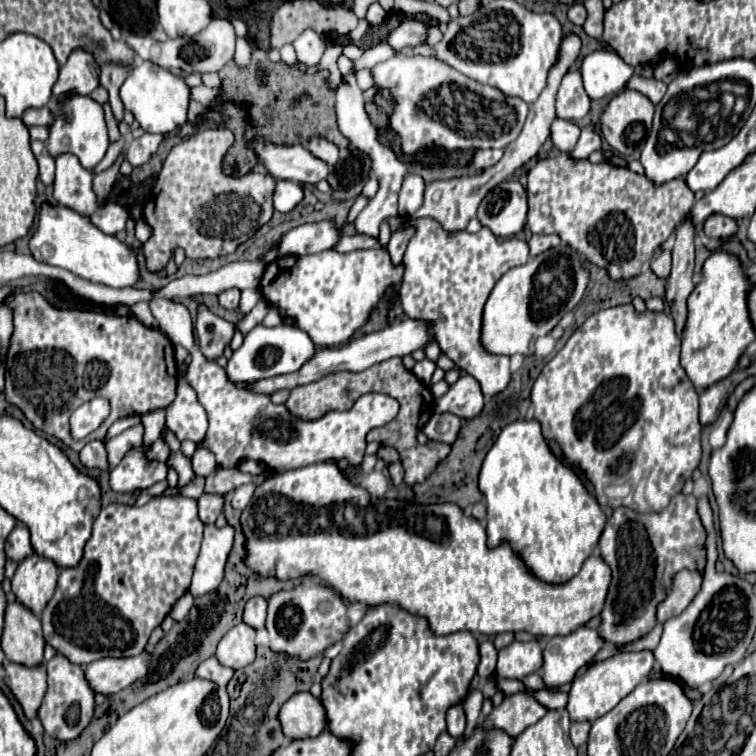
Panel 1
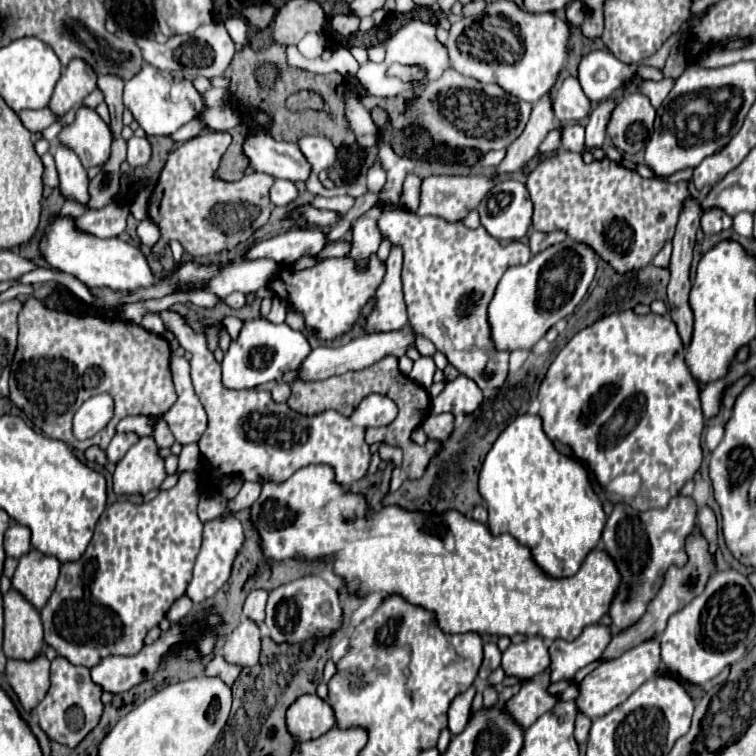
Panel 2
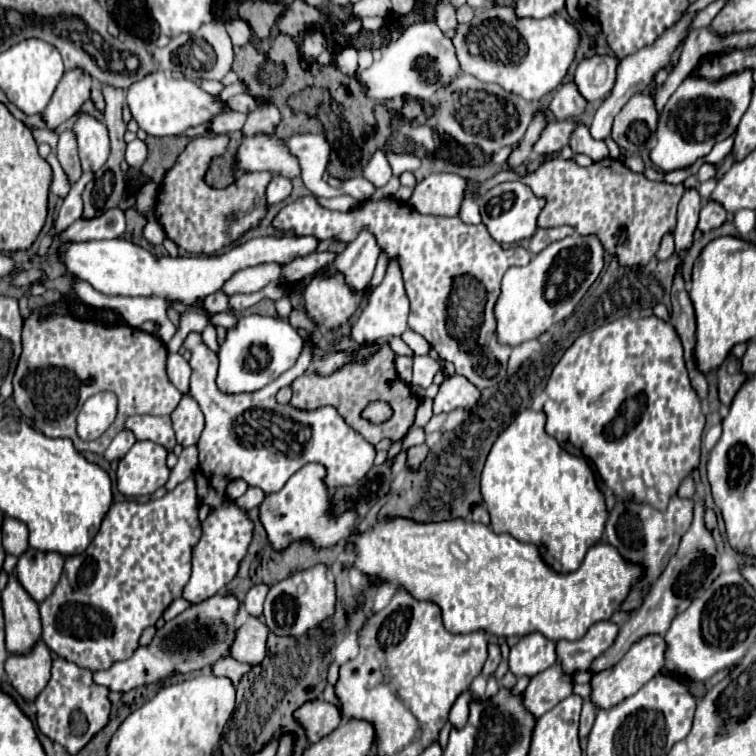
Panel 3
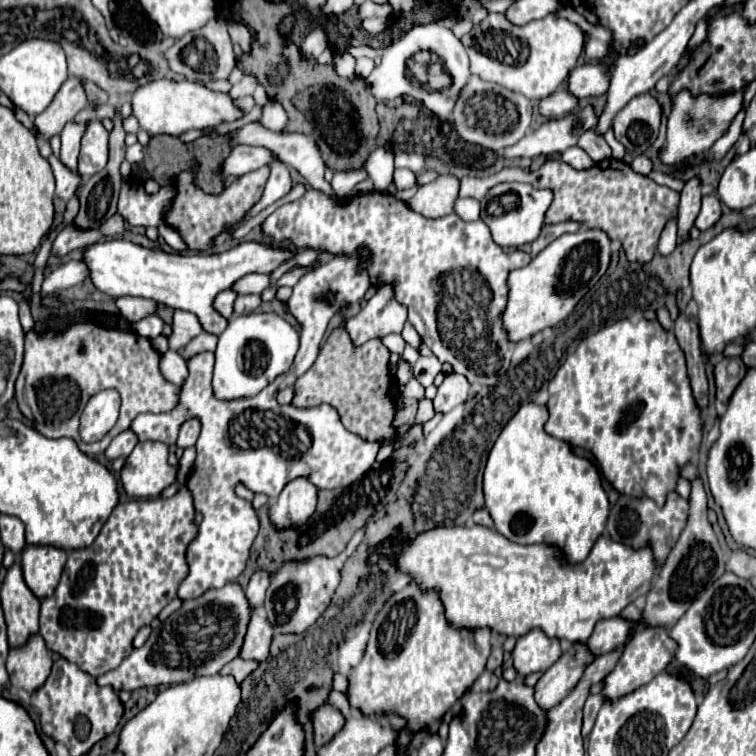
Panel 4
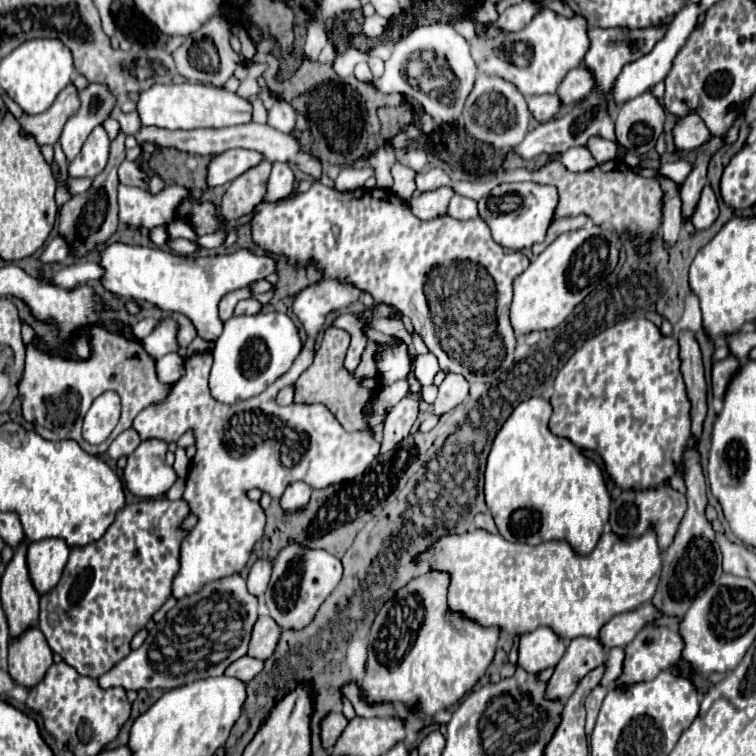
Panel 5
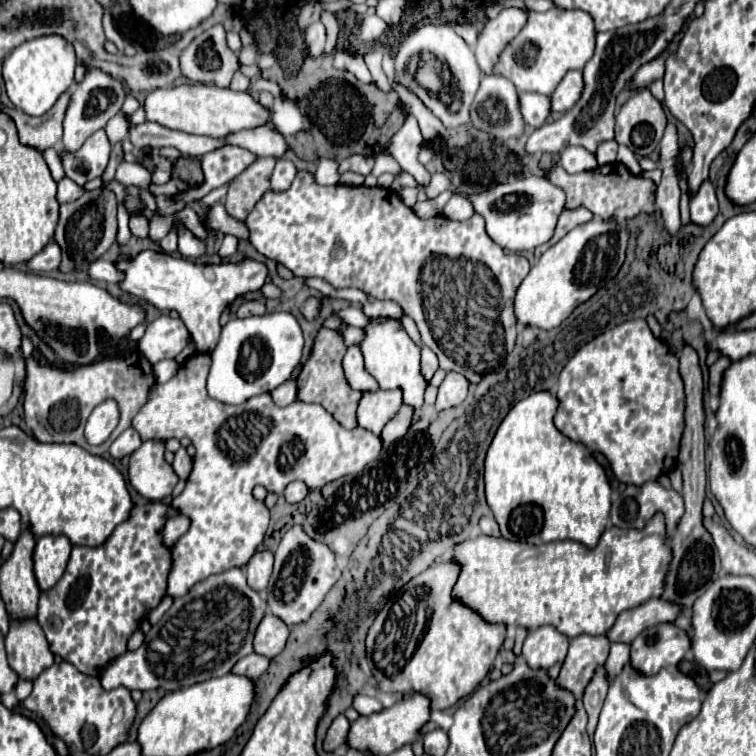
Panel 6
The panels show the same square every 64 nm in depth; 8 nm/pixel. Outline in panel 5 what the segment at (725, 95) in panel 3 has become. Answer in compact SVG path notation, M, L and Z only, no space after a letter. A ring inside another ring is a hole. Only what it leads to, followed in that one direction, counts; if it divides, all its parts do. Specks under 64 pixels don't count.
M690 114L682 120L678 120L678 124L674 126L674 144L680 150L696 150L700 144L704 144L706 140L710 140L710 132L704 126L704 122L696 116Z

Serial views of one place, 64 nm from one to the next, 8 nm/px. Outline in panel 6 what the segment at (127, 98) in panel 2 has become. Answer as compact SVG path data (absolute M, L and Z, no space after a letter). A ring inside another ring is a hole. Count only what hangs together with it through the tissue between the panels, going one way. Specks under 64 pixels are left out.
M206 84L158 88L148 94L144 110L150 122L158 122L166 128L188 132L188 134L202 134L216 138L224 138L248 128L266 126L272 120L272 112L266 106L262 106L258 100L254 100L252 94L234 92L230 88L206 86Z

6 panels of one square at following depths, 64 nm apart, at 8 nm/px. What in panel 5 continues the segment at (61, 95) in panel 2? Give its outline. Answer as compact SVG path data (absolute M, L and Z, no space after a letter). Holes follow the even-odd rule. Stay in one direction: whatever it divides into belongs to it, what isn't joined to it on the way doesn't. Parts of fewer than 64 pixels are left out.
M68 84L64 90L64 98L58 98L46 112L38 116L20 116L18 122L22 126L22 136L32 136L38 146L54 146L60 140L62 128L66 120L78 110L80 100L78 100L78 90L74 84Z

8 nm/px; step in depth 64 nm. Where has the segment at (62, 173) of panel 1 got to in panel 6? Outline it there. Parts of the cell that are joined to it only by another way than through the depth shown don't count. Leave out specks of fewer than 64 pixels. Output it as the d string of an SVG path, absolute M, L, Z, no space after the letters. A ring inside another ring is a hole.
M90 68L84 74L82 82L78 82L78 84L74 84L74 88L70 88L70 104L68 104L66 118L64 118L64 138L62 138L64 148L70 152L78 150L92 132L104 128L108 124L108 120L120 112L124 98L126 98L126 90L124 90L122 80L108 76L108 72L104 72L100 68Z

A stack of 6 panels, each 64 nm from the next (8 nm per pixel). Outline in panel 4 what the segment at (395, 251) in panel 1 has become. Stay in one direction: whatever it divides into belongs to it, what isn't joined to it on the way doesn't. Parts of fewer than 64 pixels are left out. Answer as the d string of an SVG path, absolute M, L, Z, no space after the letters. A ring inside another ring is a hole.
M382 286L372 296L372 300L360 310L360 314L346 318L344 326L352 342L356 346L362 346L372 338L378 338L380 334L388 332L400 334L404 322L406 322L406 308L394 300L390 286Z

